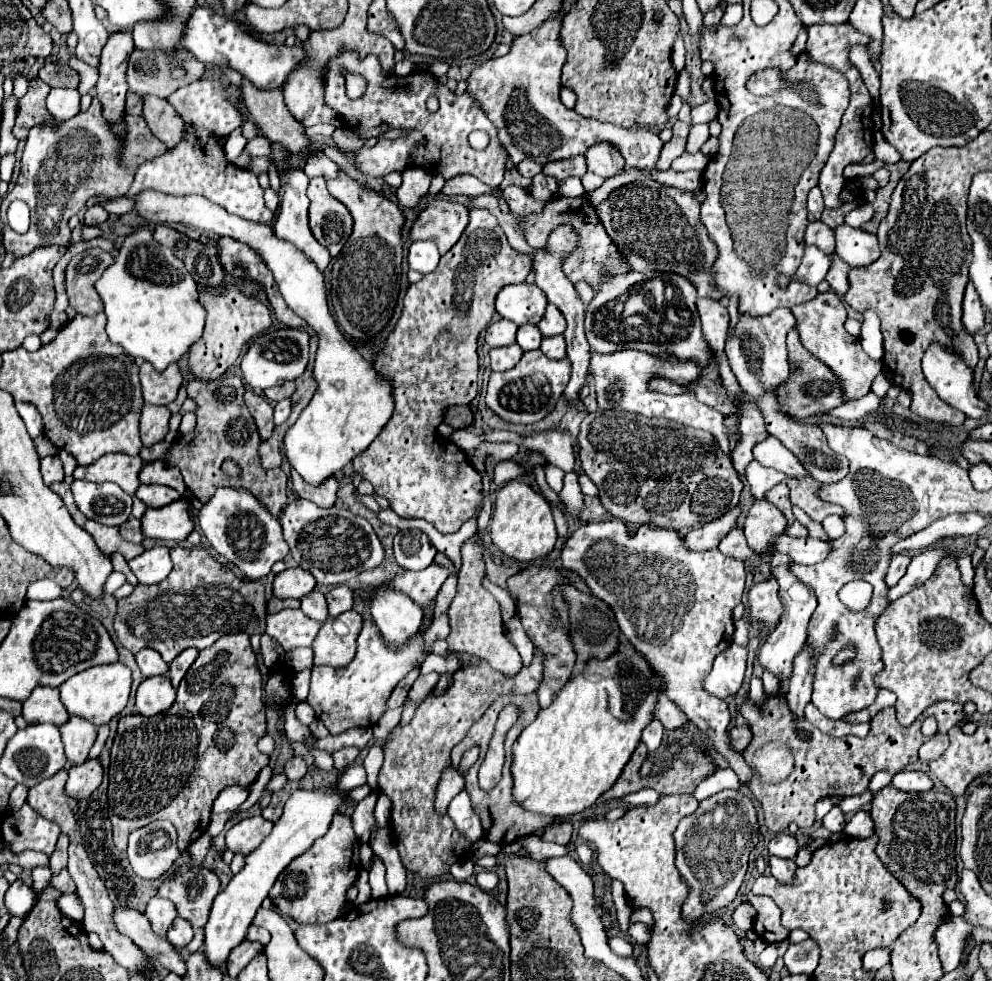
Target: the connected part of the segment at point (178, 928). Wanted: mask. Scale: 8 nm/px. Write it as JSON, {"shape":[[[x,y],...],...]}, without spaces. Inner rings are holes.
{"shape":[[[176,917],[166,937],[168,937],[168,941],[170,941],[176,949],[182,949],[182,947],[186,947],[186,945],[192,941],[194,931],[192,931],[192,927],[190,927],[190,923],[188,923],[186,919]]]}

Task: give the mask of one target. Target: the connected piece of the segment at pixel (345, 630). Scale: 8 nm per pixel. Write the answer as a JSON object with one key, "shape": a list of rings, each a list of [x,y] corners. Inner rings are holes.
{"shape":[[[354,609],[338,615],[338,617],[328,617],[328,621],[322,625],[318,637],[314,639],[314,665],[330,665],[330,667],[344,667],[354,659],[356,653],[356,637],[362,629],[362,615],[356,613]]]}

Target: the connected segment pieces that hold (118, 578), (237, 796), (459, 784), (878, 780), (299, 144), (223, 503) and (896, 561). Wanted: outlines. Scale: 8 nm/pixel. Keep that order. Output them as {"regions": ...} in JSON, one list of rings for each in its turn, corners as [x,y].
{"regions":[[[[112,573],[108,579],[106,579],[106,585],[104,585],[104,591],[108,593],[108,595],[112,595],[116,589],[120,589],[122,585],[126,583],[126,579],[124,579],[124,575],[122,573]]],[[[234,785],[234,787],[226,787],[214,801],[214,813],[222,813],[222,811],[234,811],[238,809],[248,797],[248,789]]],[[[446,769],[442,773],[442,779],[440,779],[438,791],[436,791],[436,811],[444,815],[450,799],[456,793],[460,793],[462,789],[464,789],[464,777],[458,771],[454,771],[454,769]]],[[[880,771],[880,773],[876,773],[876,775],[872,777],[868,789],[870,789],[870,793],[876,793],[876,791],[880,791],[882,787],[886,787],[890,781],[892,781],[892,775],[886,773],[886,771]]],[[[244,81],[242,95],[264,137],[268,137],[272,143],[282,143],[290,153],[308,153],[310,139],[304,135],[304,125],[290,115],[282,89],[262,91]]],[[[220,487],[216,495],[198,513],[198,525],[208,543],[230,563],[234,563],[246,579],[262,579],[276,561],[288,555],[288,543],[282,537],[278,517],[272,517],[262,503],[244,489]]],[[[902,553],[892,555],[892,561],[890,561],[890,567],[888,567],[888,573],[886,573],[886,585],[888,587],[894,587],[900,581],[900,577],[906,573],[908,563],[910,563],[908,555],[902,555]]]]}

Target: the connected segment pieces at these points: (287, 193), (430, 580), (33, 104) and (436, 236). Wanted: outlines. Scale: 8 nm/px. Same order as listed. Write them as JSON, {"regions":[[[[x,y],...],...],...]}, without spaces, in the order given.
{"regions":[[[[292,165],[282,167],[282,171],[278,171],[278,175],[280,175],[280,183],[282,183],[284,193],[282,193],[282,207],[280,207],[280,213],[278,213],[278,221],[274,225],[276,235],[280,239],[286,239],[286,241],[294,243],[300,251],[304,251],[310,259],[314,259],[318,269],[324,271],[328,267],[328,263],[330,263],[330,253],[326,251],[326,247],[322,247],[314,239],[314,235],[312,235],[312,231],[308,227],[308,197],[306,197],[308,177],[304,175],[304,171],[300,167],[292,167]]],[[[432,563],[422,571],[404,571],[404,575],[394,577],[390,585],[404,591],[406,595],[410,595],[410,599],[414,599],[418,607],[426,609],[428,605],[432,605],[440,585],[448,579],[448,575],[450,571],[446,567]]],[[[38,77],[30,81],[28,93],[18,101],[18,117],[12,129],[12,135],[18,141],[26,140],[30,129],[36,127],[38,123],[51,123],[53,127],[56,127],[58,121],[46,109],[48,91],[50,87],[42,83]]],[[[430,197],[428,209],[424,209],[418,221],[412,227],[412,241],[430,239],[438,245],[440,255],[448,253],[456,241],[460,239],[462,231],[468,225],[468,209],[462,203]]]]}

